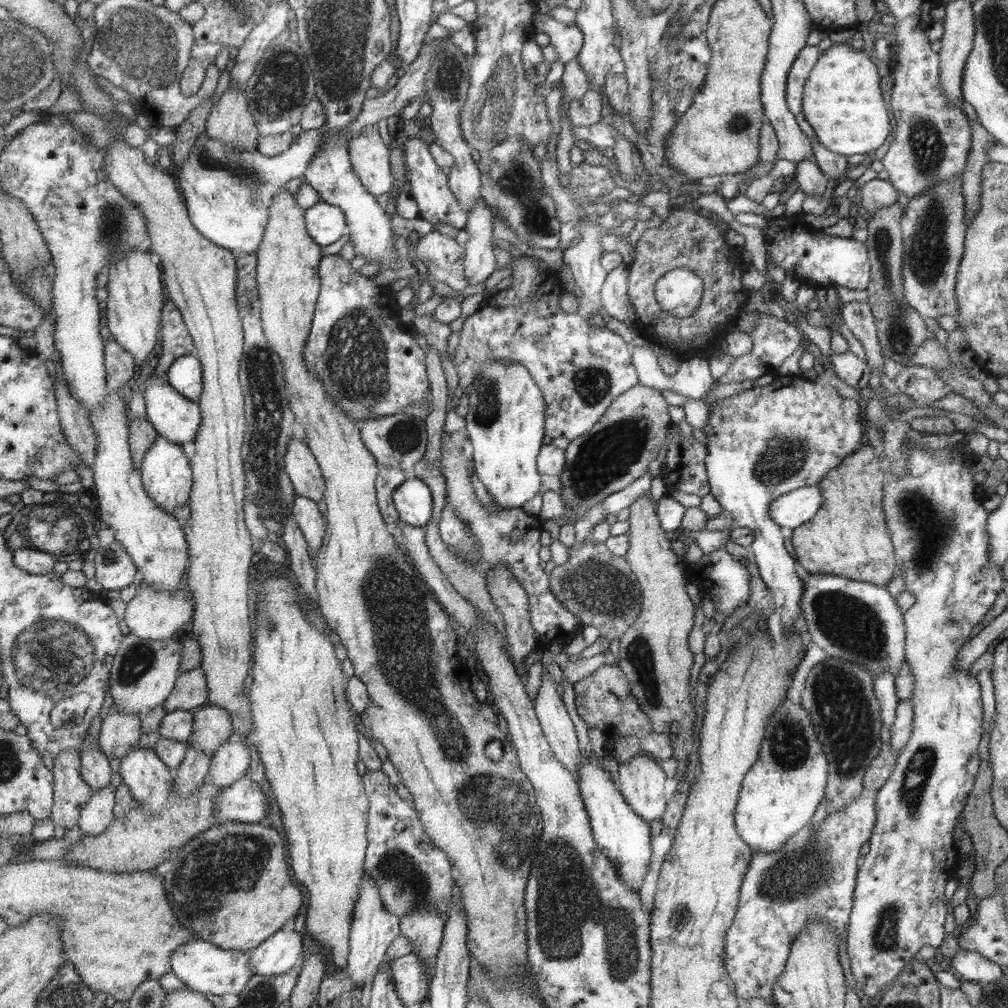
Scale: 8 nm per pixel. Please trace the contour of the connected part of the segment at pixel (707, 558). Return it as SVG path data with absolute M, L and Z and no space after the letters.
M719 548L708 554L703 552L702 557L696 563L688 565L682 560L682 564L684 564L687 570L688 582L695 584L700 594L708 595L713 602L717 600L718 603L715 604L715 608L720 609L720 612L724 613L727 617L732 615L738 607L741 607L742 603L749 602L750 574L726 550Z

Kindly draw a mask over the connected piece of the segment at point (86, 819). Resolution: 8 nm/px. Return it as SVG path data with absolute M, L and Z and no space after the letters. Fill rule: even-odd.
M111 785L94 791L80 812L78 827L82 835L100 836L113 824L116 789Z

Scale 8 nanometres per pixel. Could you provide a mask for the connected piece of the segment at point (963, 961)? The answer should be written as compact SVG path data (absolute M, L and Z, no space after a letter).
M961 946L958 953L947 962L948 968L959 976L959 978L972 981L973 983L990 984L1000 980L1004 975L1001 967L977 952L964 950Z

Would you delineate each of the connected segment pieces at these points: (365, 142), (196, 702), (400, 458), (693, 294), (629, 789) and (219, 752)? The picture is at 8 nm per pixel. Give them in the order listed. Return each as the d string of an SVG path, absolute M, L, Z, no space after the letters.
M369 124L361 135L349 141L349 156L353 168L365 188L374 196L386 194L392 188L391 152L378 134L379 124Z
M200 666L179 675L173 692L162 704L167 713L197 710L208 704L209 685Z
M394 413L387 416L373 416L359 421L362 428L362 441L368 446L370 453L383 466L399 468L412 475L412 470L427 450L427 430L425 420L407 413Z
M685 266L666 272L657 280L656 297L666 313L682 319L696 311L703 297L704 284Z
M638 753L627 763L619 764L619 788L622 788L625 800L632 806L634 813L646 821L661 819L665 814L666 779L660 763L648 753Z
M233 734L211 755L208 780L220 789L232 786L245 776L250 752L240 736Z

